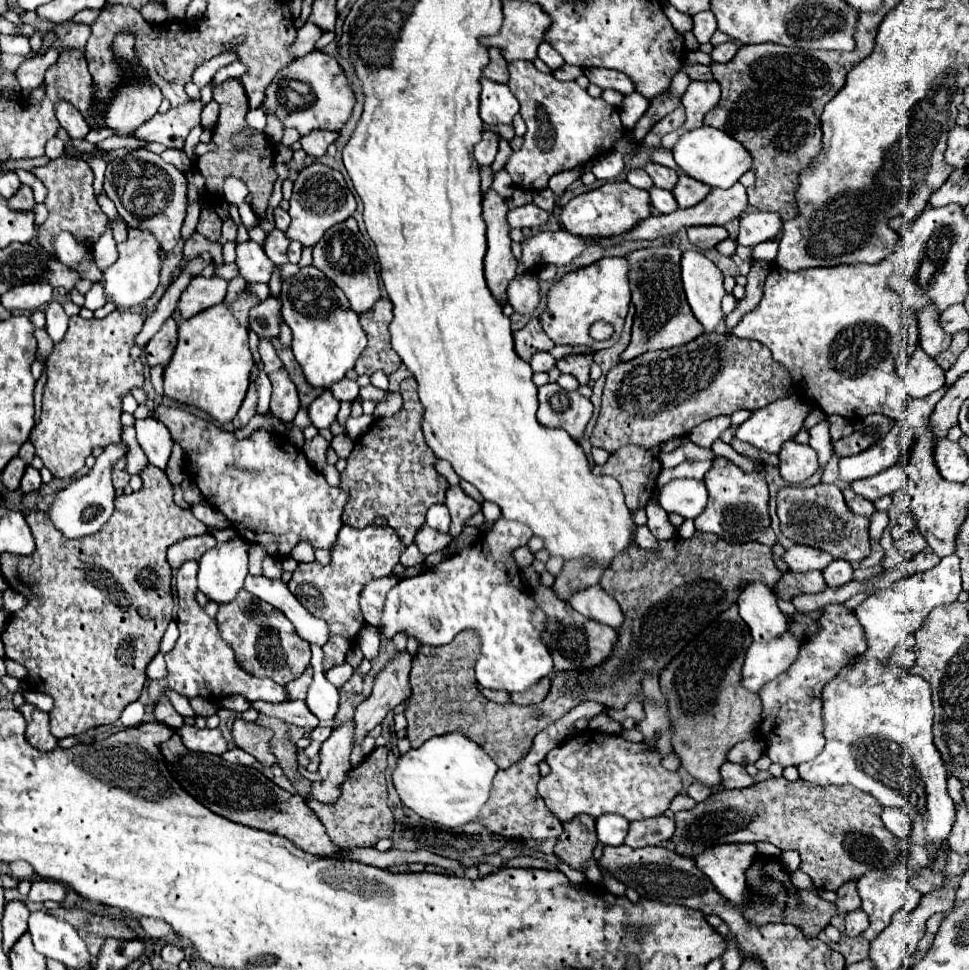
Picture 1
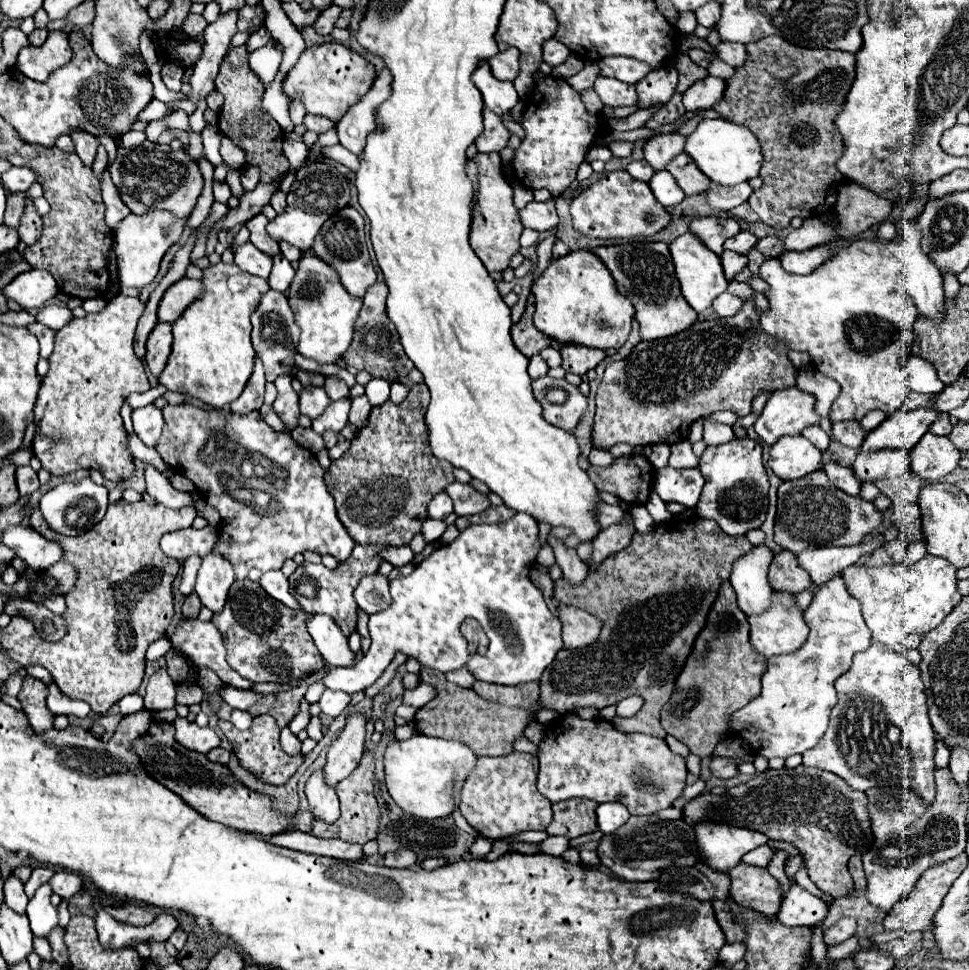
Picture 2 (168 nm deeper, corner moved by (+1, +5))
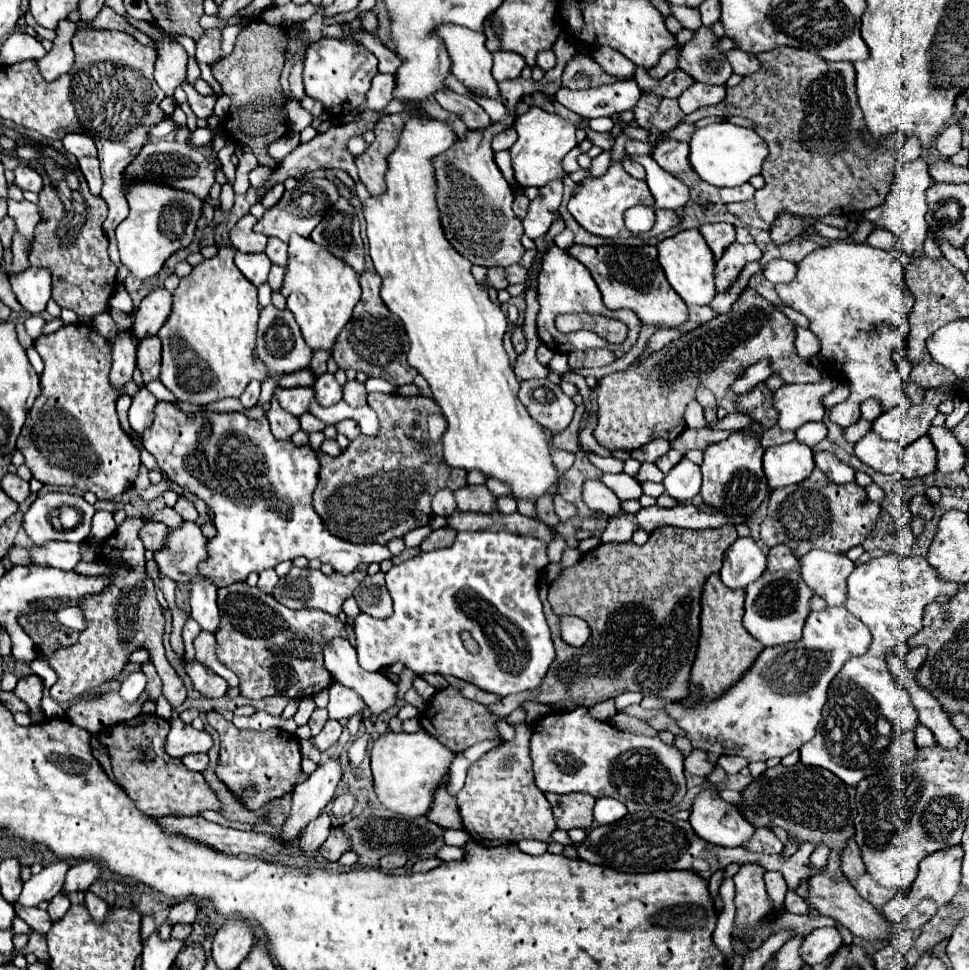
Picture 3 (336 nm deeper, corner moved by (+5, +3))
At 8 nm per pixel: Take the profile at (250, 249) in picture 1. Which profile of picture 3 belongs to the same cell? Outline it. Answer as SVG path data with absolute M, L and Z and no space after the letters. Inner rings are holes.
M235 253L235 265L237 269L253 283L253 285L261 285L267 281L269 269L271 269L271 261L265 253Z

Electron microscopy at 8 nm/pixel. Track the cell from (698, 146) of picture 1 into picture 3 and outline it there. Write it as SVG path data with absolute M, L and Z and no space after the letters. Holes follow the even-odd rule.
M713 123L703 129L695 129L689 147L691 167L703 181L715 187L737 187L747 183L753 175L759 175L761 163L767 157L765 141L753 129L737 127L733 123Z

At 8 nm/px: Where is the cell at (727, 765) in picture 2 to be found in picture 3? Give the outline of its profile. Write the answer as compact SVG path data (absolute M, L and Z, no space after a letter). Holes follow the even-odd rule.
M693 749L689 757L685 757L685 771L689 771L691 775L699 775L699 777L707 777L713 771L711 761L707 759L705 751Z

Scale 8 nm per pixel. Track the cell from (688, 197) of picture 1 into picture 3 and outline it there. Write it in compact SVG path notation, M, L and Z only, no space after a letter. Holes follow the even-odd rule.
M671 139L665 143L657 143L657 147L653 151L653 159L657 161L659 167L663 167L671 175L691 171L687 143L679 143L679 141L671 141Z

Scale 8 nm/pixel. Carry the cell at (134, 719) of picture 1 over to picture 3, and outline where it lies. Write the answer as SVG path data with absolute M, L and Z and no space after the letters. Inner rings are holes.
M139 671L139 673L131 673L123 681L119 693L121 693L121 697L123 697L125 703L135 703L139 699L139 695L143 693L143 689L145 689L145 675Z

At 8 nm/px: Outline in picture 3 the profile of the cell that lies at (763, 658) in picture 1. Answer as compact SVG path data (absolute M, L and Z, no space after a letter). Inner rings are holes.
M775 571L761 575L757 583L751 583L747 587L747 597L745 597L745 617L743 617L743 627L765 647L781 647L793 641L801 639L801 629L805 625L805 619L809 615L809 599L811 591L803 583L799 571Z

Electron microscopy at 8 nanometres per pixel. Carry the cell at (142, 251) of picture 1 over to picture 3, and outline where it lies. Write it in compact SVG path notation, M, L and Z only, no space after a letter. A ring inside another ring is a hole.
M157 183L129 185L125 187L125 197L129 201L129 215L115 229L115 237L121 263L129 269L129 275L143 281L157 275L169 255L173 255L181 247L187 247L193 241L193 231L201 215L203 201L195 199L195 195L185 195Z

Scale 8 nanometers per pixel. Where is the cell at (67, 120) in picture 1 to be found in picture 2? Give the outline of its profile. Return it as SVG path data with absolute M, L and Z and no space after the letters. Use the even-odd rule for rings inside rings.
M75 131L71 137L73 137L73 143L75 143L75 153L81 157L83 165L91 169L93 163L95 163L95 151L97 151L99 141L85 131Z

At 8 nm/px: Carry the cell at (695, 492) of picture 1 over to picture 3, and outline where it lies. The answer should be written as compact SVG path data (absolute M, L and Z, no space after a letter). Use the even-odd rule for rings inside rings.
M687 457L681 459L681 463L677 463L677 467L673 467L665 475L663 485L665 485L665 493L671 495L673 499L677 499L679 503L693 499L701 489L699 465L691 463Z

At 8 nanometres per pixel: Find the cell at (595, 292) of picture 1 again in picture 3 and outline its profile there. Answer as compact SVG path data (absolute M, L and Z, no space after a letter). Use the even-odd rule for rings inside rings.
M553 245L543 257L543 267L541 267L541 273L539 273L539 297L537 297L537 301L539 301L539 307L541 307L539 313L537 313L537 335L551 351L585 351L585 349L607 347L611 351L619 349L619 351L625 353L637 341L637 335L639 335L639 329L641 329L641 321L637 319L637 315L633 315L633 311L629 311L629 309L617 309L617 311L607 309L605 303L603 303L603 297L597 289L597 283L589 273L589 269L581 261L573 259L567 251L559 249L557 245ZM561 313L597 313L597 315L621 319L629 327L627 339L621 345L611 345L593 331L561 333L555 327L555 317L561 315Z

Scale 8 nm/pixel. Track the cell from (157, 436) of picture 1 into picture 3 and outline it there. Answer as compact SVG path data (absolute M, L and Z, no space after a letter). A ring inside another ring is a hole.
M141 387L141 391L133 397L133 403L129 409L129 423L135 433L143 433L147 427L151 427L155 405L157 405L157 399L145 387Z

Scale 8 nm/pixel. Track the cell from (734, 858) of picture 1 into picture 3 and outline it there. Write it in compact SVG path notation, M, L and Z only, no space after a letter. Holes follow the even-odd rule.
M713 789L695 797L689 823L701 839L719 847L743 847L755 833L755 827L739 815L737 807L725 803Z

